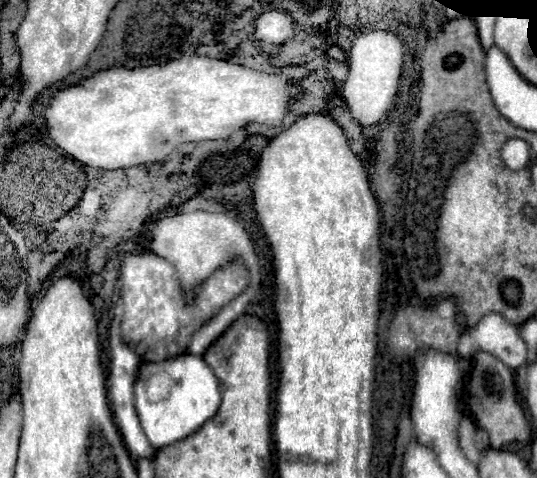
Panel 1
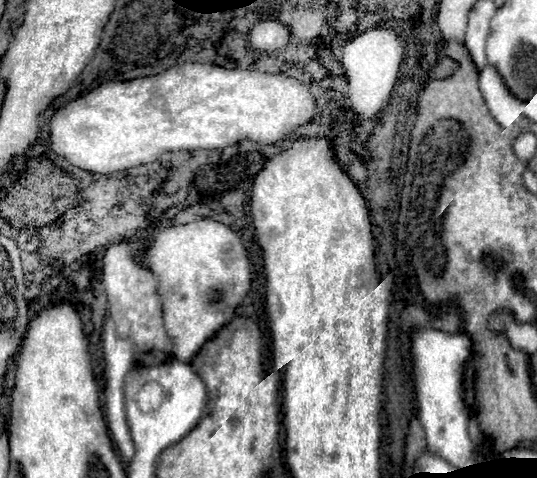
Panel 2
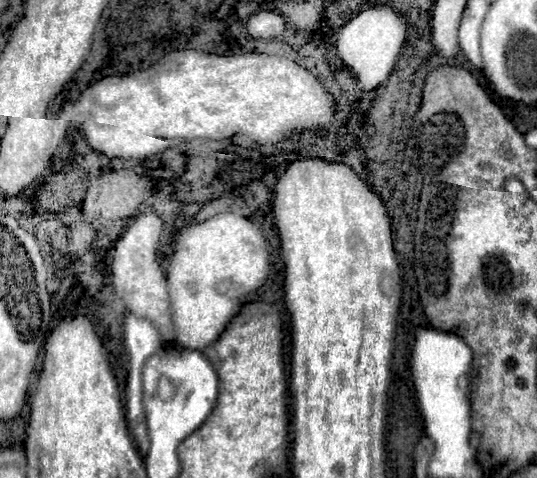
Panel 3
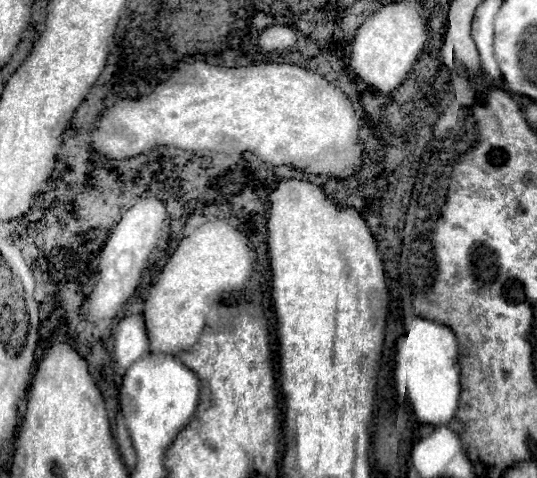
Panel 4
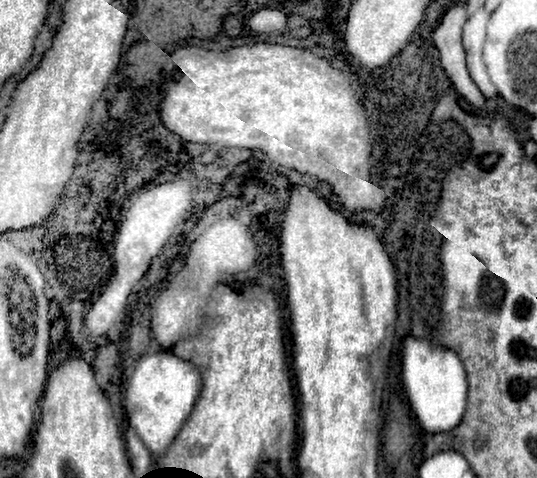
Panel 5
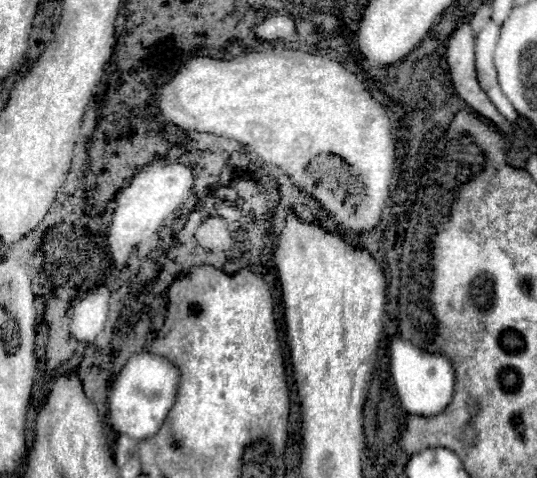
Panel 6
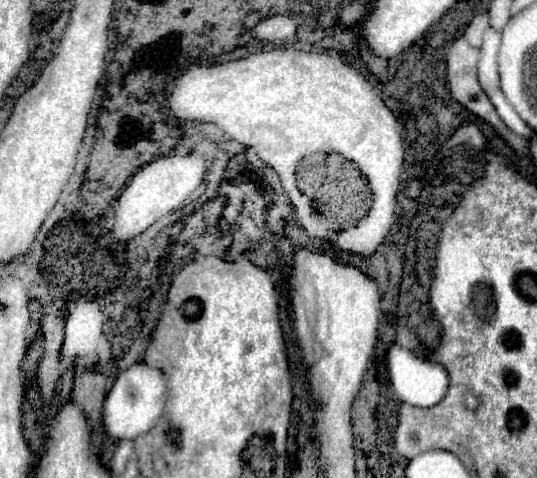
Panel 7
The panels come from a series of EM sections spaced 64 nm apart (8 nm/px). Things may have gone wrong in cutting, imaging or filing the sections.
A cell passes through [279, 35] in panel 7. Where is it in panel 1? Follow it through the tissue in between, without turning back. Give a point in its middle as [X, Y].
[275, 27]

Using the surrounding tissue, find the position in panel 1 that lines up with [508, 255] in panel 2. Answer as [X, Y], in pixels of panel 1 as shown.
[501, 264]

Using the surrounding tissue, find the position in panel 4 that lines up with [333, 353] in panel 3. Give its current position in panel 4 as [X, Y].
[320, 362]

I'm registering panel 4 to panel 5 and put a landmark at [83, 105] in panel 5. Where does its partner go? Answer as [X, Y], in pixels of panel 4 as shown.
[72, 109]

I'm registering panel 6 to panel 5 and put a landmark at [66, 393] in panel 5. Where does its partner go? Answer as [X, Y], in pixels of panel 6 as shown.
[56, 386]

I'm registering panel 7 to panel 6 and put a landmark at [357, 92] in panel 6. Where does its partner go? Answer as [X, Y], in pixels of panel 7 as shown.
[357, 92]

